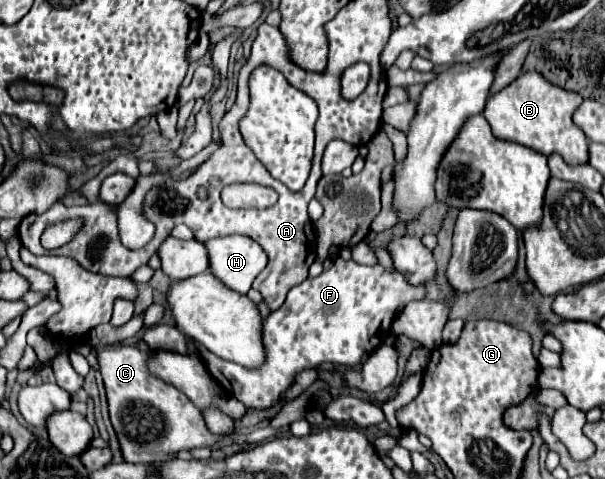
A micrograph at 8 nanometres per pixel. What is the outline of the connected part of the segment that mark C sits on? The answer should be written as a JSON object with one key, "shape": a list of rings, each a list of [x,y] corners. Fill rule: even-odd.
{"shape":[[[134,345],[104,347],[98,353],[110,419],[124,459],[130,463],[156,463],[172,459],[172,453],[180,449],[212,447],[220,437],[208,433],[204,417],[196,405],[174,385],[168,385],[146,371],[146,359],[150,355],[152,351],[142,353]]]}

